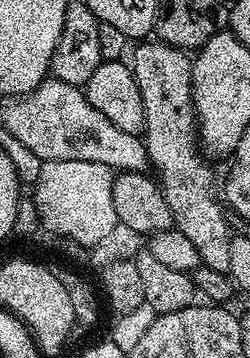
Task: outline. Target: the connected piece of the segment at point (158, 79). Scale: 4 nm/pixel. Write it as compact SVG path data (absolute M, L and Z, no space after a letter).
M143 41L136 46L139 48L135 51L133 62L137 89L141 89L145 105L143 129L150 166L153 171L155 167L157 182L163 188L165 202L175 222L174 230L185 233L185 237L193 241L202 266L230 272L233 230L227 224L228 212L220 196L219 199L215 196L215 175L203 160L205 155L201 150L193 101L192 56L168 43L151 42Z

